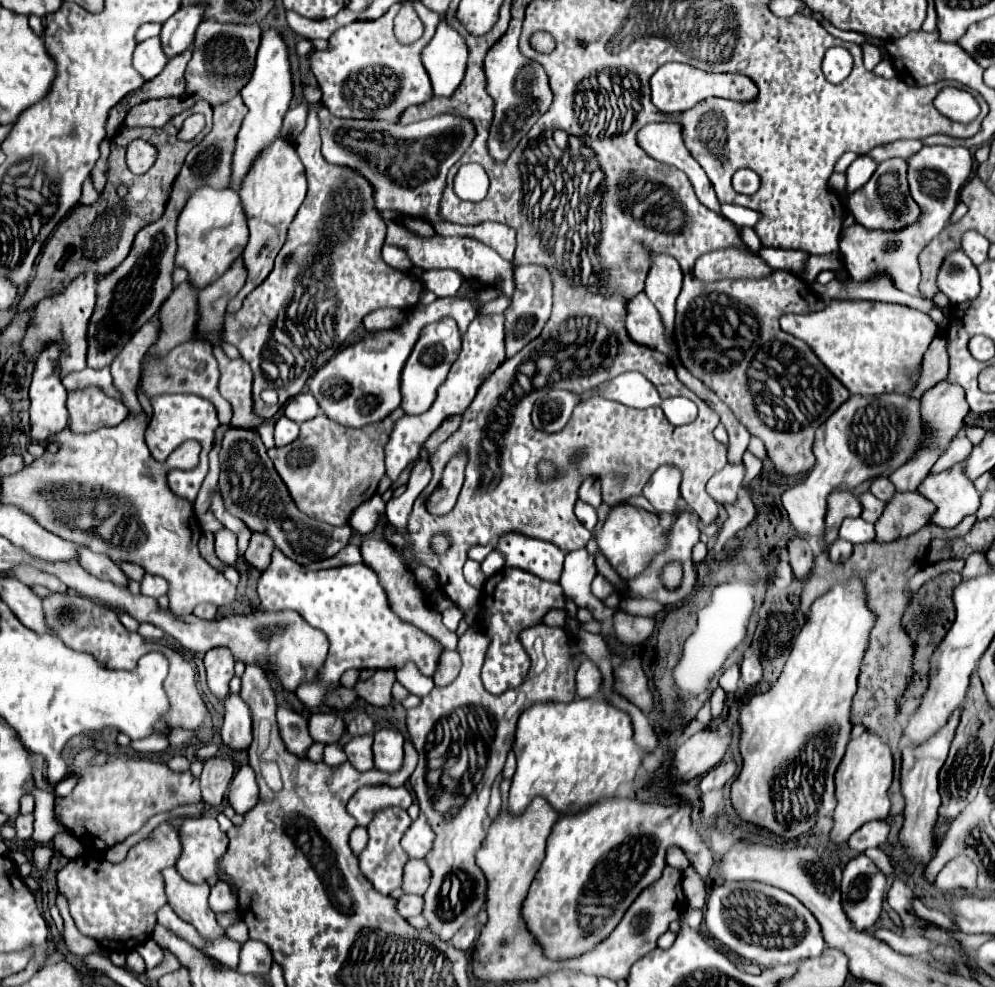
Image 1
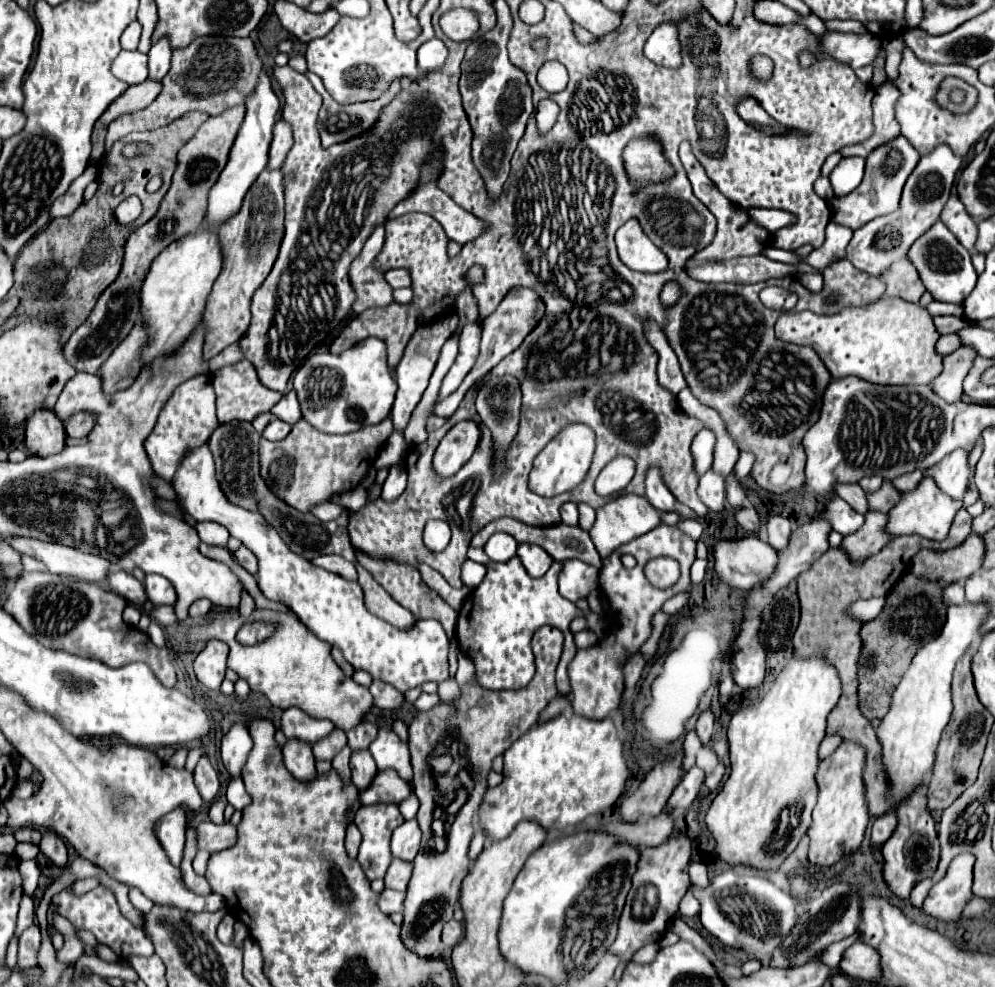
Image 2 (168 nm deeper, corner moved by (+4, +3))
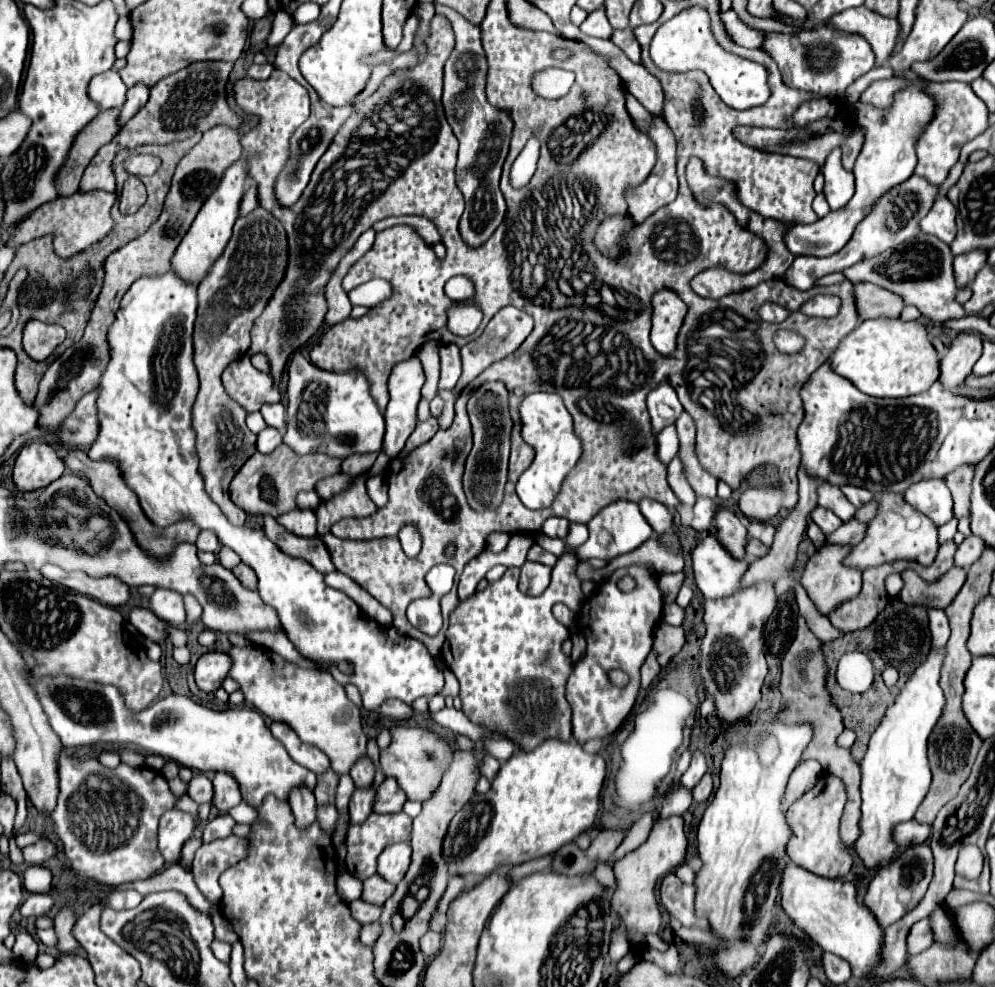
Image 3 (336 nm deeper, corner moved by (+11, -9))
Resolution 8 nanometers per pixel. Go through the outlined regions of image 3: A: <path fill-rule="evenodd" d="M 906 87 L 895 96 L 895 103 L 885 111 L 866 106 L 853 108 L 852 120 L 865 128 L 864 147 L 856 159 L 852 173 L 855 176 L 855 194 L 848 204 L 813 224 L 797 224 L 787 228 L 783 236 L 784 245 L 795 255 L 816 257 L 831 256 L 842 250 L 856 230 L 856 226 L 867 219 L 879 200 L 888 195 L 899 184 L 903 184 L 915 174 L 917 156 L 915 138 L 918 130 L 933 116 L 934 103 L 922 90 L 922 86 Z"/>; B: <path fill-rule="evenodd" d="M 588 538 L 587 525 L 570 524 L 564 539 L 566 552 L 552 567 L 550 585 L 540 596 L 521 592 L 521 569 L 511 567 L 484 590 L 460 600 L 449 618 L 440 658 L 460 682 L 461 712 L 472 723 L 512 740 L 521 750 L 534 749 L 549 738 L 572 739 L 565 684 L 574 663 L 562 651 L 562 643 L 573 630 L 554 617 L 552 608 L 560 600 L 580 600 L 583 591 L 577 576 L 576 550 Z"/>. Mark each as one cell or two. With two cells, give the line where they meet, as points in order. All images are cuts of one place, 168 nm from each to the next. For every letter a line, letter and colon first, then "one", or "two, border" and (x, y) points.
A: one
B: one

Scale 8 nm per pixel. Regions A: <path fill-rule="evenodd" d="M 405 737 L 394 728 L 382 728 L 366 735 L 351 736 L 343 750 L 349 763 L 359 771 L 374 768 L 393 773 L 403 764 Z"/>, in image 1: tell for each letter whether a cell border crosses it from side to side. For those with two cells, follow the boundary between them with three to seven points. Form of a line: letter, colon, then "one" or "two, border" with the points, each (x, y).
A: two, border (374, 732), (371, 746), (374, 767)

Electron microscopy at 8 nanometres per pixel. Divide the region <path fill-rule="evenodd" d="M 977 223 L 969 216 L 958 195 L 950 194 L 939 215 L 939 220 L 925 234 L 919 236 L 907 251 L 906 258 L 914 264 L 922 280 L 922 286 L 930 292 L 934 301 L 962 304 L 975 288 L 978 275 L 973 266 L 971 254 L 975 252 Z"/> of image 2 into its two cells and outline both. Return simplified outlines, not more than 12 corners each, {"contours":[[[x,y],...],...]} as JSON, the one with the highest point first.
{"contours":[[[950,194],[939,219],[969,253],[978,226],[957,194]],[[940,219],[906,258],[937,302],[962,304],[978,280]]]}

